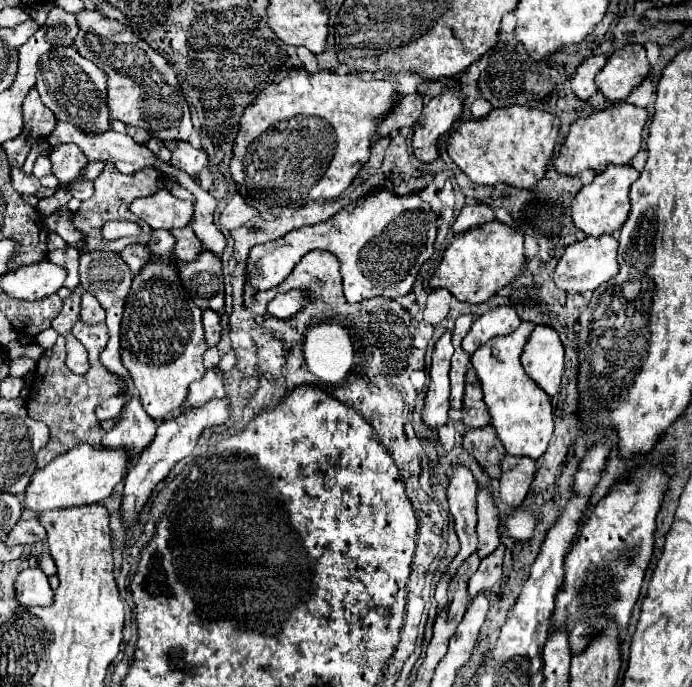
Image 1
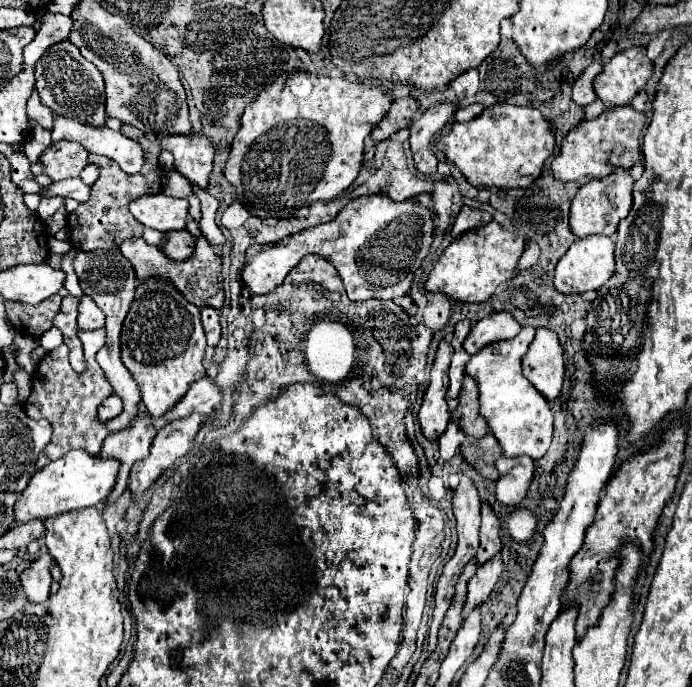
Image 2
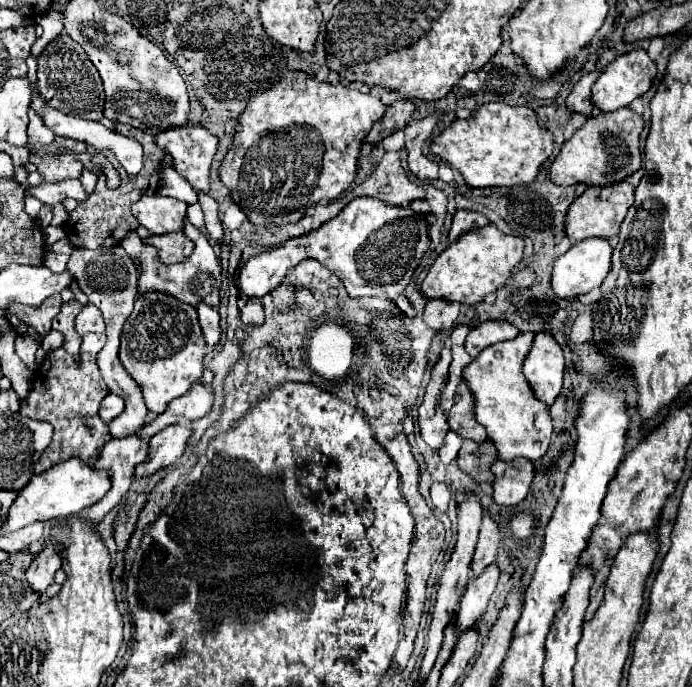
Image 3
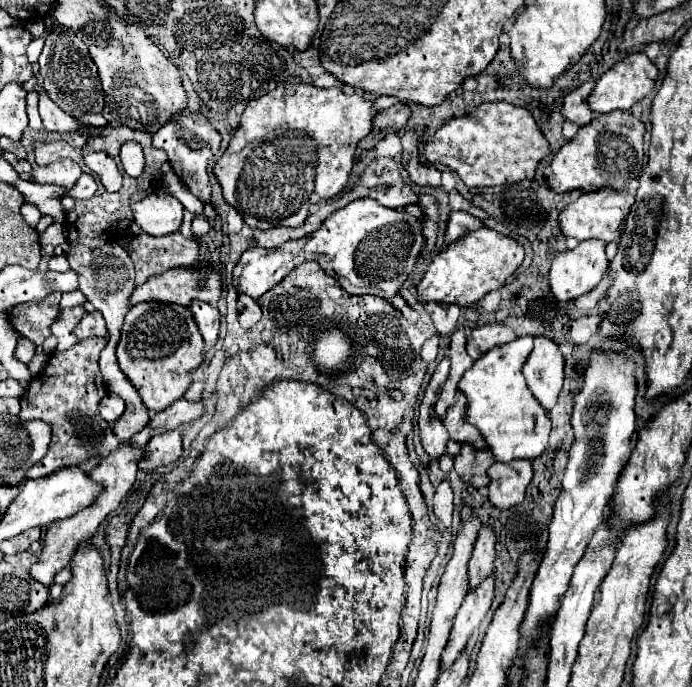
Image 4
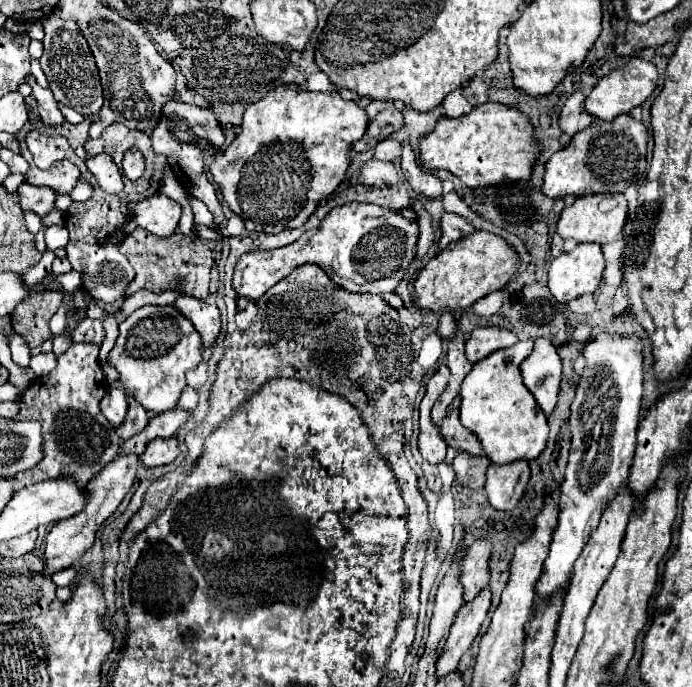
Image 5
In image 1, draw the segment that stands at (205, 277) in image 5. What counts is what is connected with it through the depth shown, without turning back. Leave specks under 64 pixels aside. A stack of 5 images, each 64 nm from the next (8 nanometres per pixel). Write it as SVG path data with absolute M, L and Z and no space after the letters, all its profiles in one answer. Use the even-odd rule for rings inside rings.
M192 226L180 228L180 230L172 232L172 234L174 234L174 238L176 238L176 248L174 248L174 252L176 252L176 258L178 258L178 260L182 260L182 262L194 262L194 260L200 256L200 252L204 250L204 246L202 246L202 242L196 238Z

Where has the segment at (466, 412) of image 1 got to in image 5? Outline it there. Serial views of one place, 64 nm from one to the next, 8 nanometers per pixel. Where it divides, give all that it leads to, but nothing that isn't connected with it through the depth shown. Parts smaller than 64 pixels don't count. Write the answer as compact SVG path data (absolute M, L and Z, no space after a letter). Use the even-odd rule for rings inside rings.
M460 396L454 398L452 406L448 408L446 418L440 422L440 432L446 440L448 446L454 446L456 450L464 450L470 452L474 456L482 454L482 444L478 440L478 436L474 432L470 432L468 428L464 428L460 424Z

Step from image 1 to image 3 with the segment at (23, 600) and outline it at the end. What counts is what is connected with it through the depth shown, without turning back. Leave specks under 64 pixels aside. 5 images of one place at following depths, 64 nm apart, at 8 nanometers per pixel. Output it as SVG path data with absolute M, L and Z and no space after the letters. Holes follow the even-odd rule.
M48 540L44 550L32 560L30 568L26 570L26 580L34 592L40 594L40 598L46 596L46 588L54 582L54 572L62 566L58 550Z

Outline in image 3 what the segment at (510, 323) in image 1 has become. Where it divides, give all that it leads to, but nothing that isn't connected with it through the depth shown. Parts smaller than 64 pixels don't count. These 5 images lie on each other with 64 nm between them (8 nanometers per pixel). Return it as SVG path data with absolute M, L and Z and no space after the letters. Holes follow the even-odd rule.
M486 320L486 322L482 322L470 330L464 346L466 346L466 352L470 356L478 356L484 348L488 348L496 342L512 340L518 332L520 330L506 320Z

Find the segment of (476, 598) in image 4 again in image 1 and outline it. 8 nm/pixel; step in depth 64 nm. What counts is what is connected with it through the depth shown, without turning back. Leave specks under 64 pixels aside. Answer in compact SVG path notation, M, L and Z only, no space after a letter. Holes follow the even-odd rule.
M500 542L498 548L488 554L486 558L482 558L480 566L478 566L478 574L472 574L470 582L468 582L468 596L472 598L474 594L478 594L480 590L490 590L502 576L502 560L504 560L504 544Z

